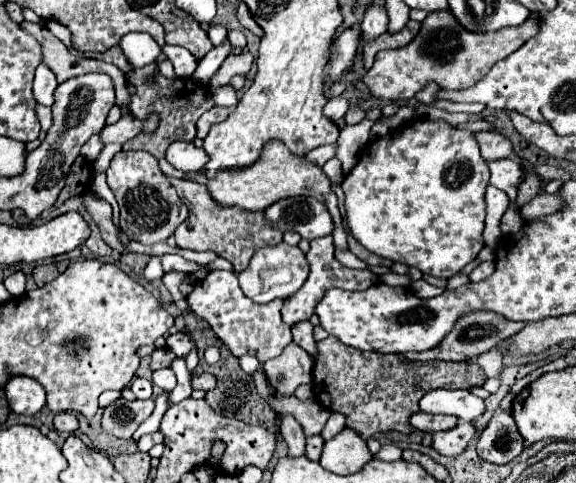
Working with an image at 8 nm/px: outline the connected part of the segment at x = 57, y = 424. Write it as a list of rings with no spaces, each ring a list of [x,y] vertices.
[[[59,413],[59,415],[55,415],[53,427],[59,433],[75,433],[79,429],[79,421],[77,421],[77,417],[73,413]]]

